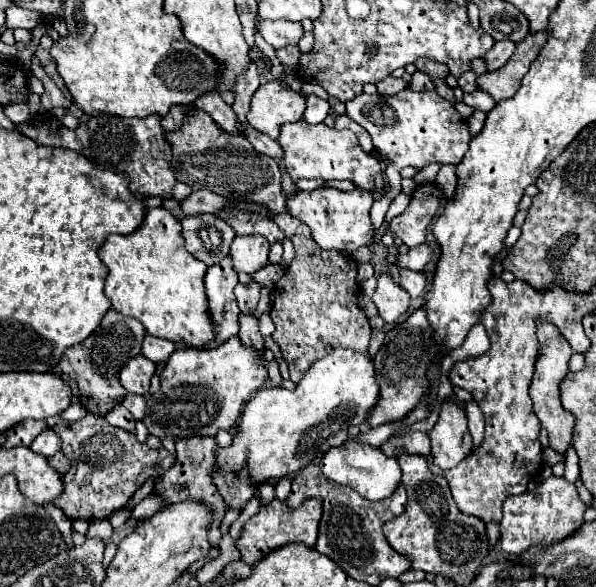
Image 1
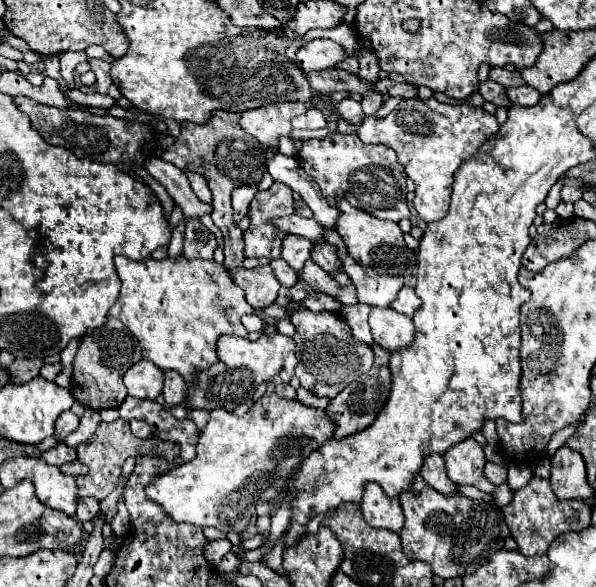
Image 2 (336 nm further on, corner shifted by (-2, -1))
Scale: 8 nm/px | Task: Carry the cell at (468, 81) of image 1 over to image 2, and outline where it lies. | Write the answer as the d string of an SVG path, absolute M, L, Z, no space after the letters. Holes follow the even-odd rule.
M492 80L480 82L478 92L482 94L482 98L484 98L486 102L492 102L492 104L496 104L496 106L508 106L508 100L506 100L506 96L504 96L504 86L500 86L500 84L492 82Z

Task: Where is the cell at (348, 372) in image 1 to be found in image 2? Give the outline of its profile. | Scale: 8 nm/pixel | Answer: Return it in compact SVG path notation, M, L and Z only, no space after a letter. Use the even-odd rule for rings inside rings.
M268 384L266 394L252 404L252 408L242 416L232 416L224 410L210 412L210 422L200 432L200 440L196 444L196 456L190 462L176 466L174 470L158 476L146 488L150 500L158 502L168 516L176 522L188 522L196 526L214 526L220 532L236 532L240 534L252 514L256 512L258 502L276 502L282 498L288 484L294 480L294 472L302 468L302 462L310 452L318 450L326 438L332 438L336 430L336 422L328 418L326 410L302 404L300 400L284 400L276 396L274 384Z

